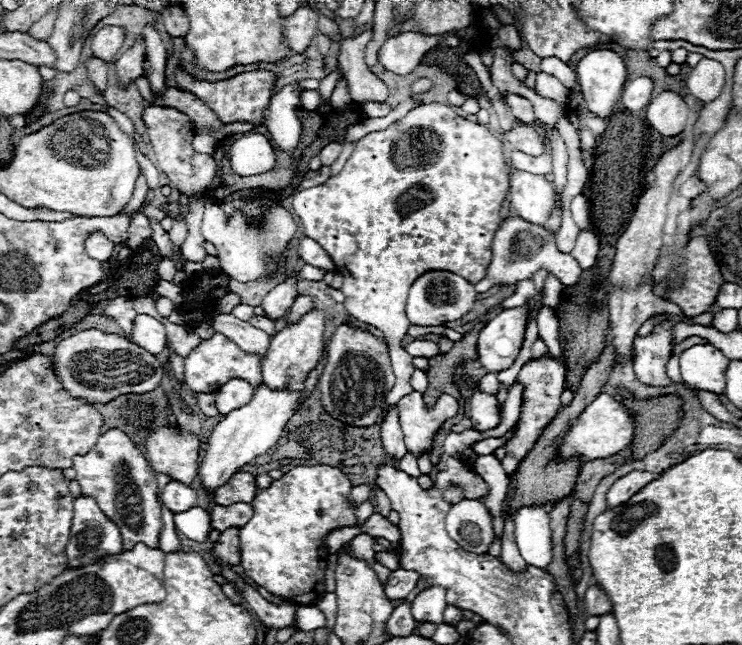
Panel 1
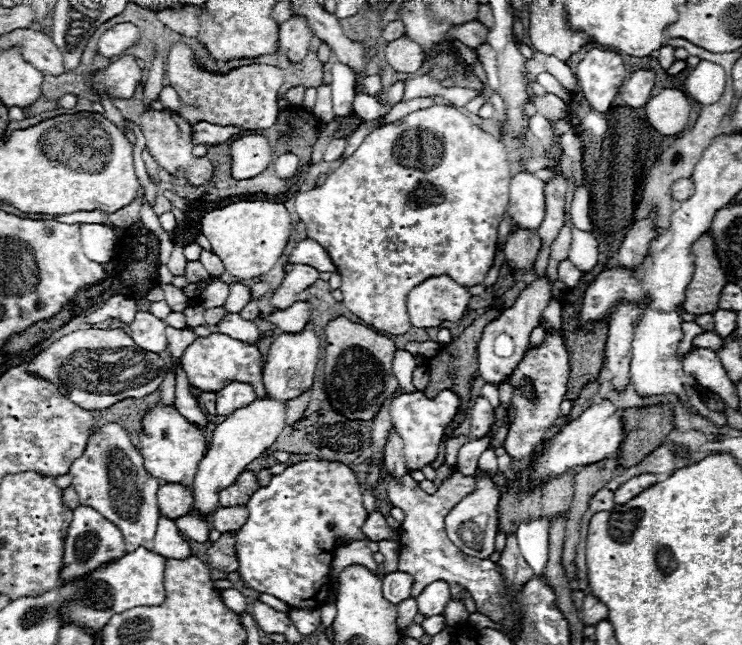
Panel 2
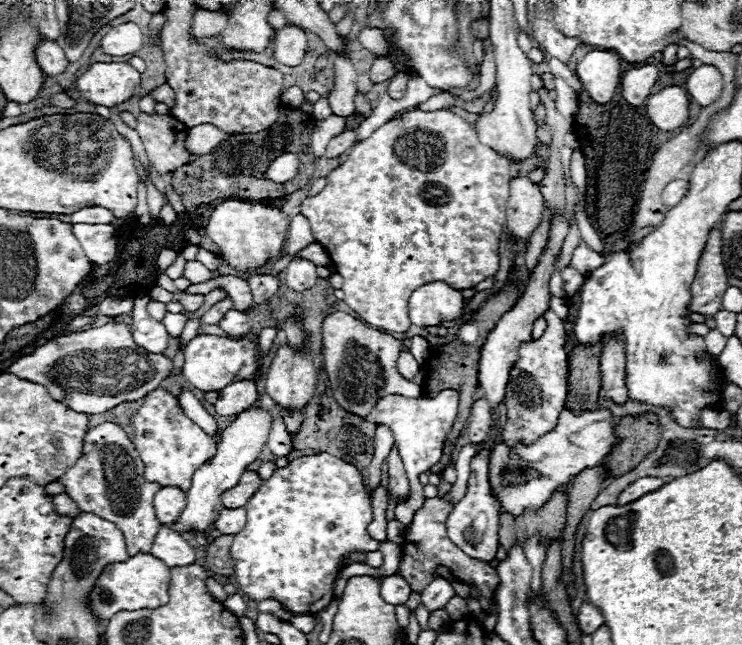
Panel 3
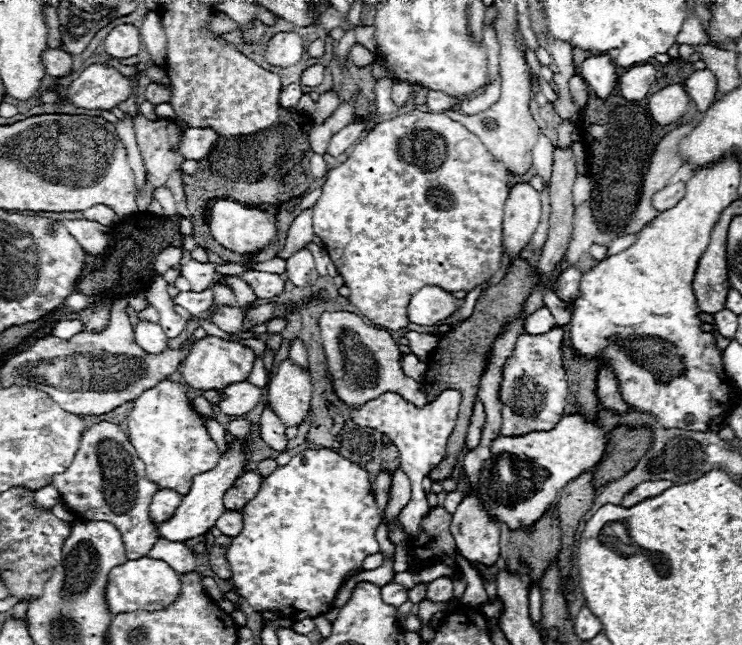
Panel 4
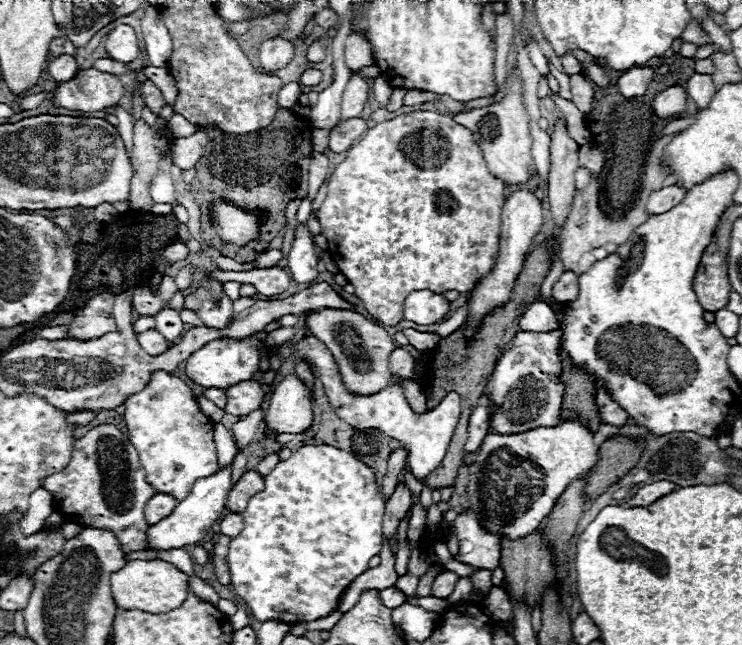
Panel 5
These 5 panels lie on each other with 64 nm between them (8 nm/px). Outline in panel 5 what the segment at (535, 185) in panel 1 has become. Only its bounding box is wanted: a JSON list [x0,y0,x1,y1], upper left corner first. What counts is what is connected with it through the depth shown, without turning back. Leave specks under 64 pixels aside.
[466,188,542,328]

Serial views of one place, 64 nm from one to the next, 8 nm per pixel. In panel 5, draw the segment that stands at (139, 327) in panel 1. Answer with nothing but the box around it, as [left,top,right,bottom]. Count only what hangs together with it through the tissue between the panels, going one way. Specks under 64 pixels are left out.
[136,328,168,356]

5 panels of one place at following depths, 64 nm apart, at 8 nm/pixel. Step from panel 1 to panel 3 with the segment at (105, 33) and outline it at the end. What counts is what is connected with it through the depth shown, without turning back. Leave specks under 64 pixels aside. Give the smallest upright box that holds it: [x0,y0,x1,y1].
[100,22,142,56]

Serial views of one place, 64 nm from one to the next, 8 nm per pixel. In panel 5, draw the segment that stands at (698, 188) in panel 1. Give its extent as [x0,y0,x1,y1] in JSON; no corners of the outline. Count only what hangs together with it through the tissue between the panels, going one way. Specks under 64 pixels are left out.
[646,186,686,214]

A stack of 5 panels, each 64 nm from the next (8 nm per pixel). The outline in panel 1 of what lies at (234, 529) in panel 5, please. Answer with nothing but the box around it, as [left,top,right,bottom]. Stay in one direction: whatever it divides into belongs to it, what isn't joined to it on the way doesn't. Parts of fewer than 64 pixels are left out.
[210,502,254,530]

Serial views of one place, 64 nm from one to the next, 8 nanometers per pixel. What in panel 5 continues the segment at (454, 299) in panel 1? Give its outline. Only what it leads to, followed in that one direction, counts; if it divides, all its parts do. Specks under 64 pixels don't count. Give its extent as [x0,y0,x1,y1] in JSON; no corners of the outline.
[404,290,450,326]

